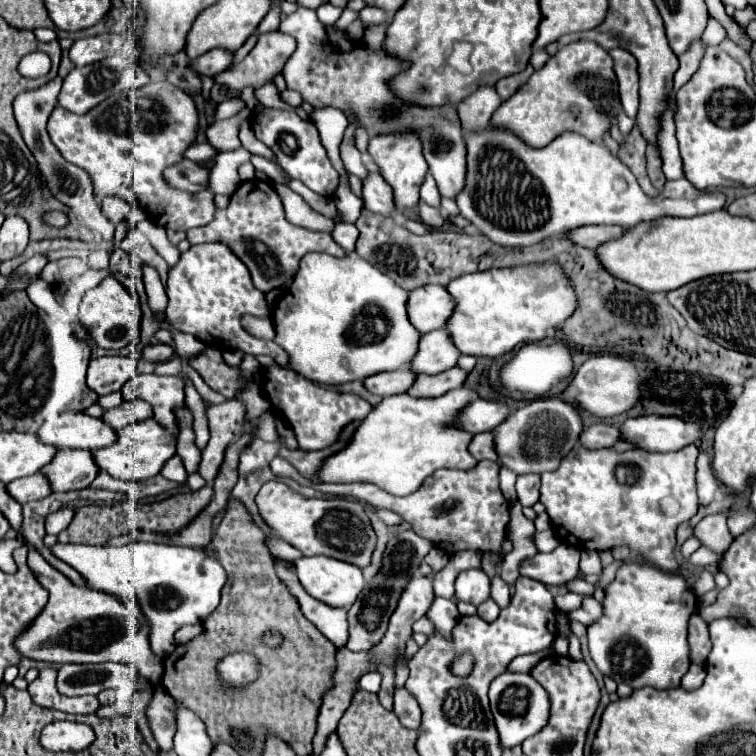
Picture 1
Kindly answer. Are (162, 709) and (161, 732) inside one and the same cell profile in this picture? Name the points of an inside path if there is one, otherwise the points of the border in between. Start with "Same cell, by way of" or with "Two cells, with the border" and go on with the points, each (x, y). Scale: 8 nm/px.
Same cell, by way of (156, 721)

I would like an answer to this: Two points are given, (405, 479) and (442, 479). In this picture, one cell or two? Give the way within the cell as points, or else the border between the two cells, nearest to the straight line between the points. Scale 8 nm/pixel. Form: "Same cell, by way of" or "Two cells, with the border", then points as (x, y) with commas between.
Two cells, with the border (379, 486), (382, 490), (394, 496), (404, 497), (419, 490), (420, 486), (436, 470), (441, 470), (442, 468), (468, 470)

